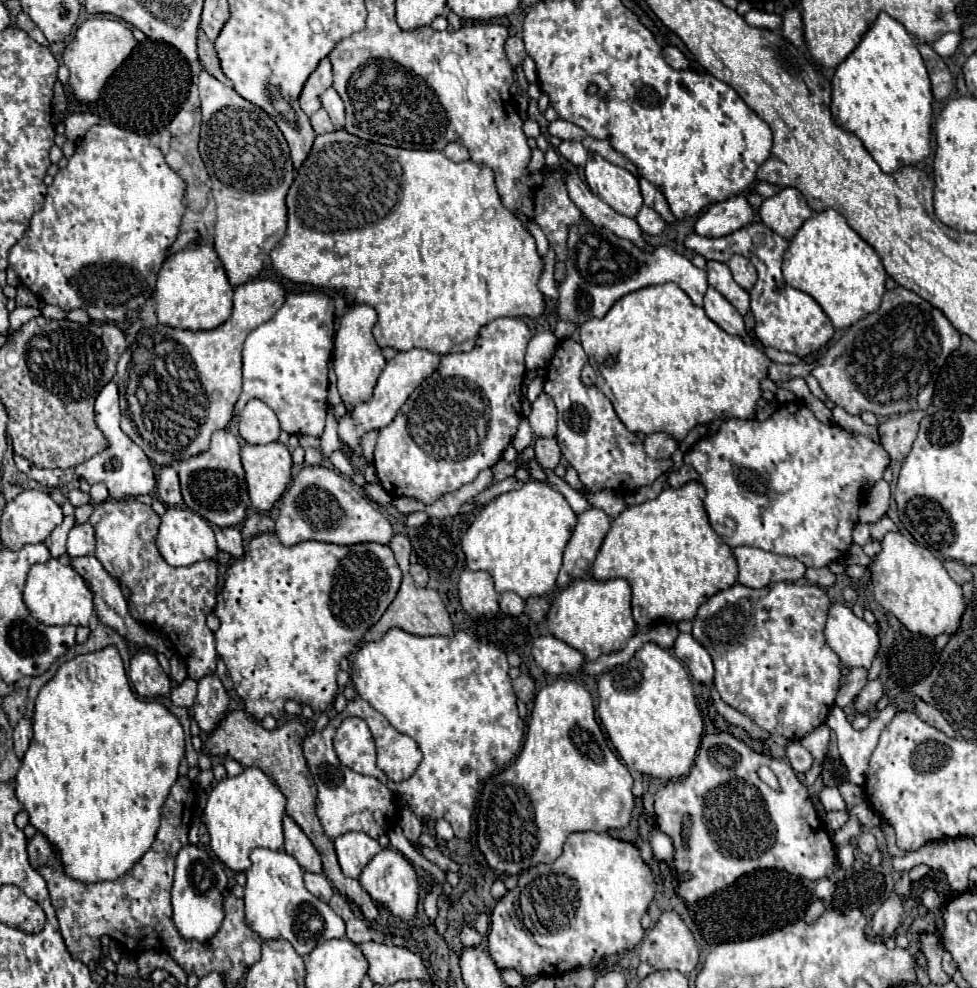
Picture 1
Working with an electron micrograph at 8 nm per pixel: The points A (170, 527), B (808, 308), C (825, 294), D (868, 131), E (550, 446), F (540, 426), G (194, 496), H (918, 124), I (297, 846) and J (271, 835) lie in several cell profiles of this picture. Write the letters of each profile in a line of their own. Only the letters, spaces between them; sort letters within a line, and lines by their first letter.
A
B
C
D H
E
F
G
I
J

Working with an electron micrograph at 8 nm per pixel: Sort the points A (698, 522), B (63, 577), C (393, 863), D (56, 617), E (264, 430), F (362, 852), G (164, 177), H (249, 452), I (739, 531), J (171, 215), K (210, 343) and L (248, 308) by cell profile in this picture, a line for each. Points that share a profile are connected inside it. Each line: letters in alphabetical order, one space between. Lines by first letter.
A
B D
C
E
F
G J
H
I
K L

